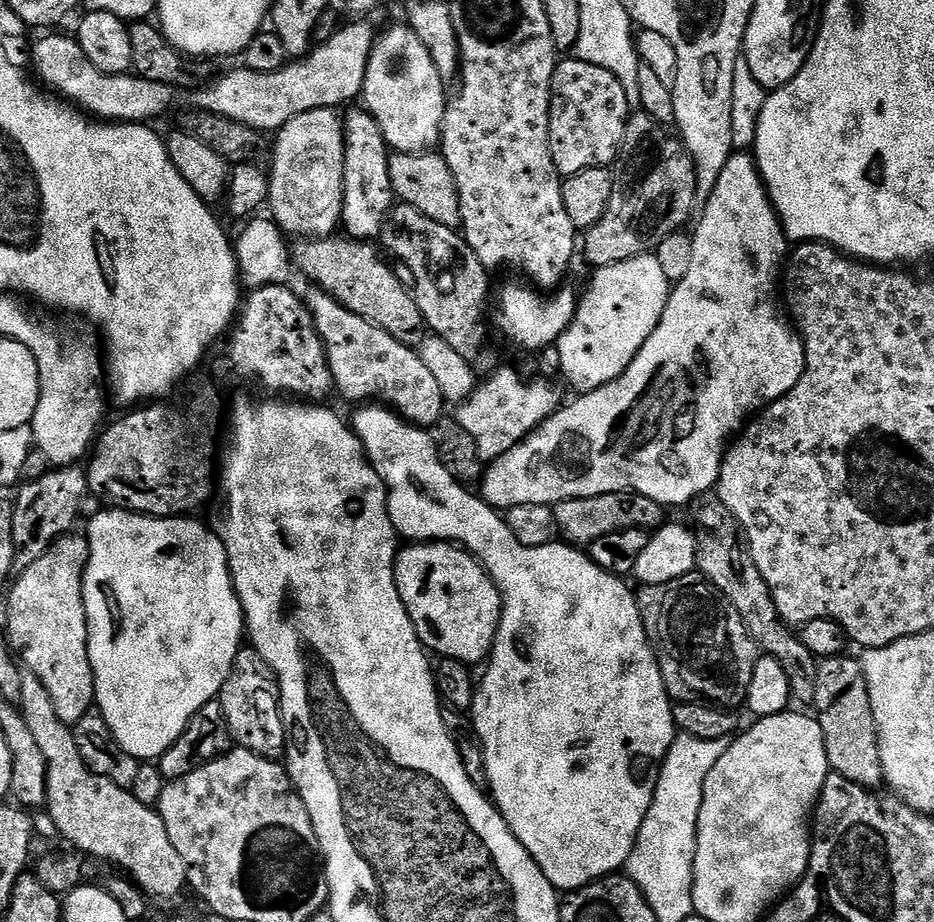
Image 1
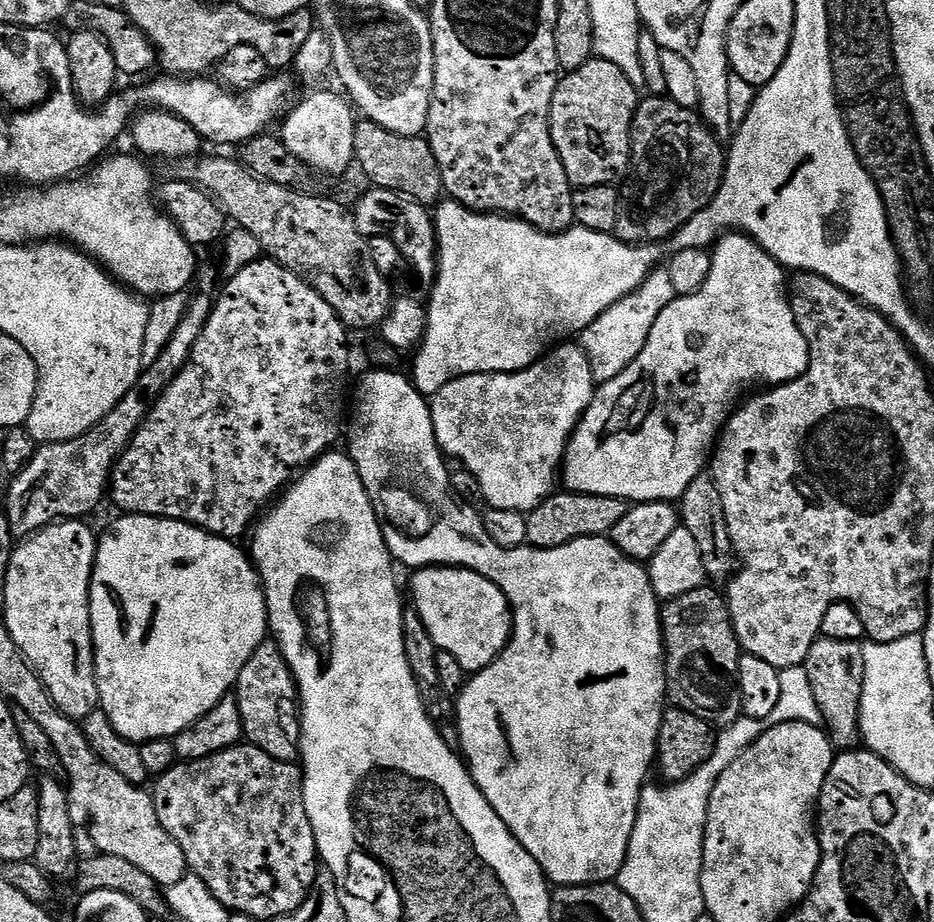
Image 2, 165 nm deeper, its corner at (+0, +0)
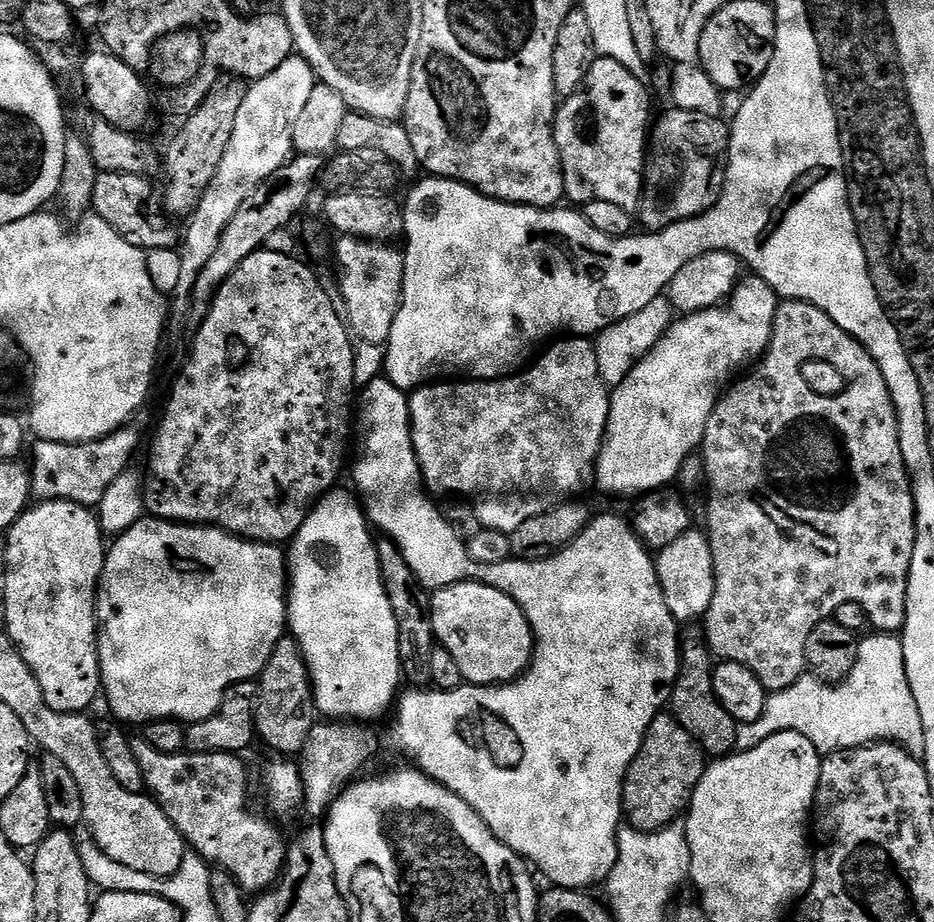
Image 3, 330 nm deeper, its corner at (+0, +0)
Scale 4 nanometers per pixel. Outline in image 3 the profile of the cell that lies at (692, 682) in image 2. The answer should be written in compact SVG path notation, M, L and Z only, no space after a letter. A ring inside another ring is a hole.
M685 639L680 645L680 672L676 675L676 685L672 687L670 697L670 712L675 716L676 721L688 731L699 743L704 753L712 758L723 758L736 748L737 723L731 714L727 712L718 702L718 698L712 693L712 670L714 657L708 651L707 643L703 639Z

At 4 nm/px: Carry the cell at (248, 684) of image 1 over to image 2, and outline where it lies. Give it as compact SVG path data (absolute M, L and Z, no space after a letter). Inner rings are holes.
M265 639L264 643L250 654L250 662L242 666L242 674L238 674L234 695L238 702L238 710L242 714L244 740L258 750L270 754L270 758L278 758L289 762L295 761L300 755L300 702L296 694L296 679L292 677L290 666L275 639Z

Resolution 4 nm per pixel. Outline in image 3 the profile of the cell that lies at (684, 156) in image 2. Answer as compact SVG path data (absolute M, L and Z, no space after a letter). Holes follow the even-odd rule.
M669 107L669 112L661 118L660 121L653 123L650 128L650 151L646 156L646 171L644 173L644 191L640 197L640 206L638 209L638 224L641 229L648 232L660 232L666 226L677 224L683 220L689 220L695 216L700 216L706 210L710 210L718 202L718 198L724 193L724 179L728 173L728 142L730 139L730 128L727 123L723 124L720 116L707 116L706 114L694 114L690 110L682 110L681 108Z

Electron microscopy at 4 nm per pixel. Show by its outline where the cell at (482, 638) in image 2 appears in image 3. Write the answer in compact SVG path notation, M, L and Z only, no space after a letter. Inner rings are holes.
M466 580L462 584L446 584L431 593L430 611L439 647L450 650L450 655L454 657L454 662L458 662L458 670L462 670L467 683L509 684L527 670L528 663L532 660L532 628L526 614L522 614L520 607L506 594L502 594L502 590L494 590L475 580Z

